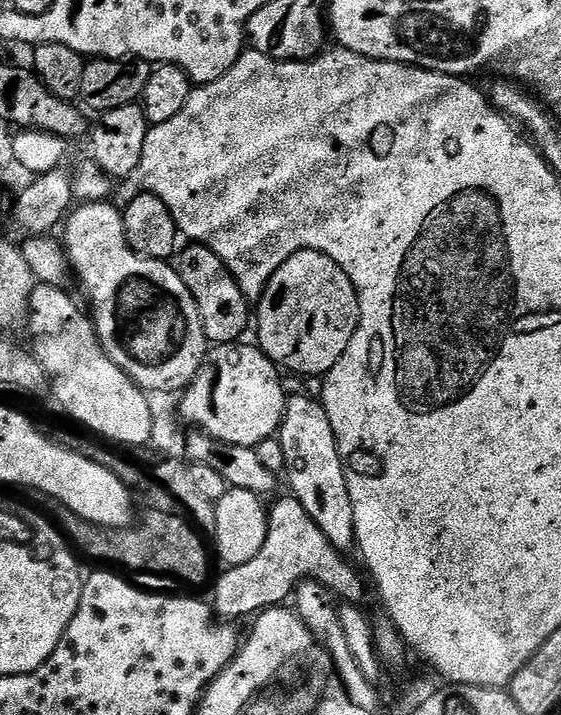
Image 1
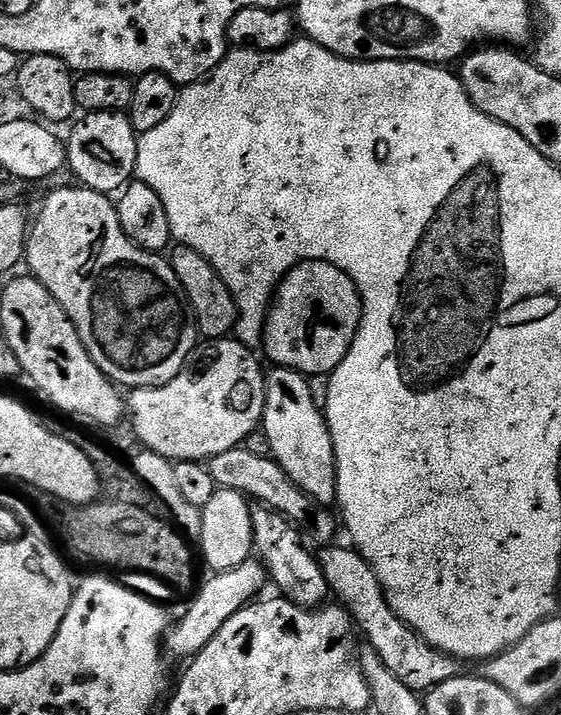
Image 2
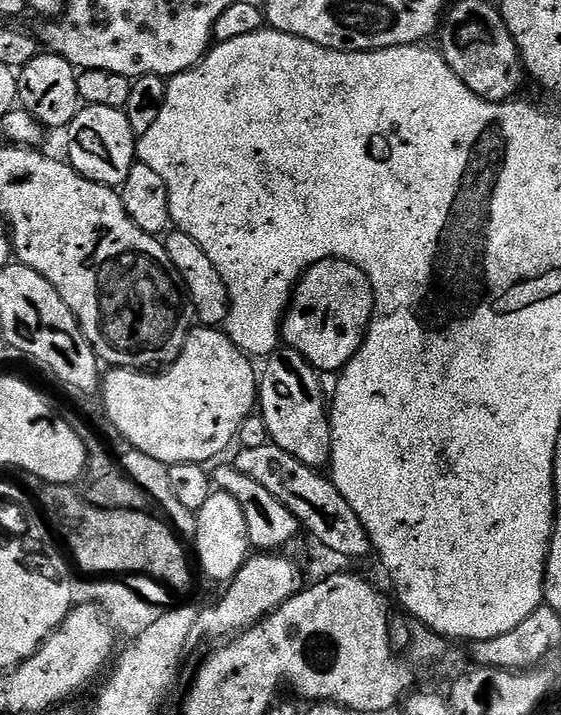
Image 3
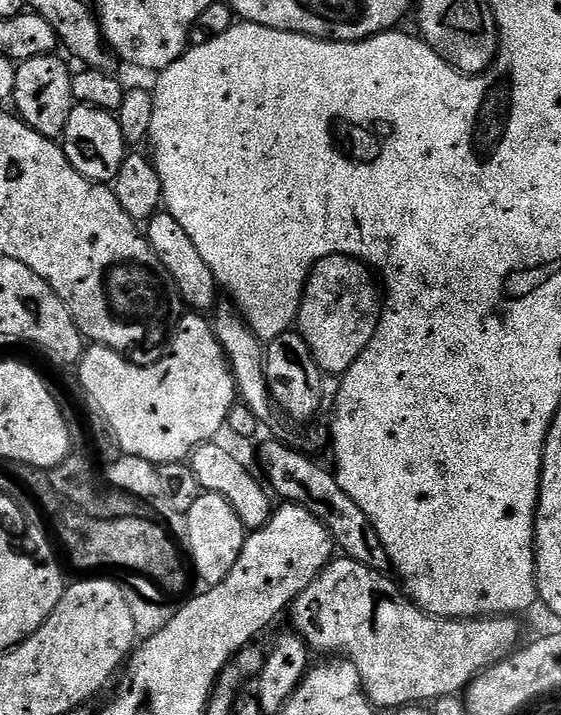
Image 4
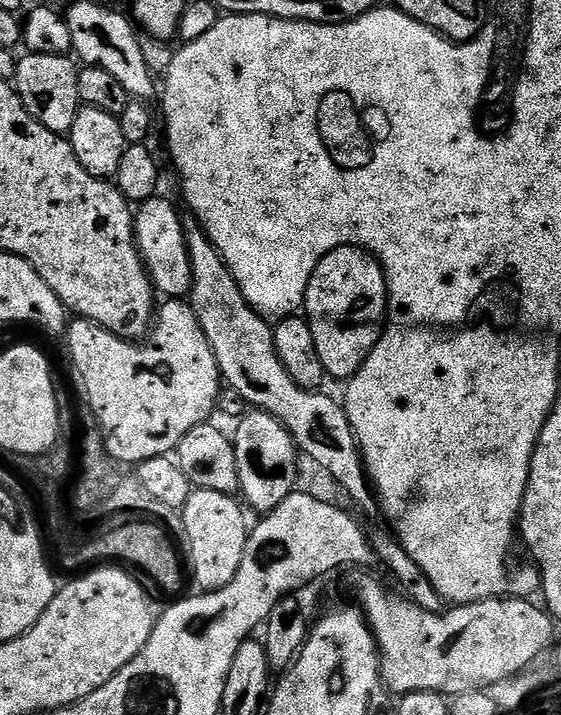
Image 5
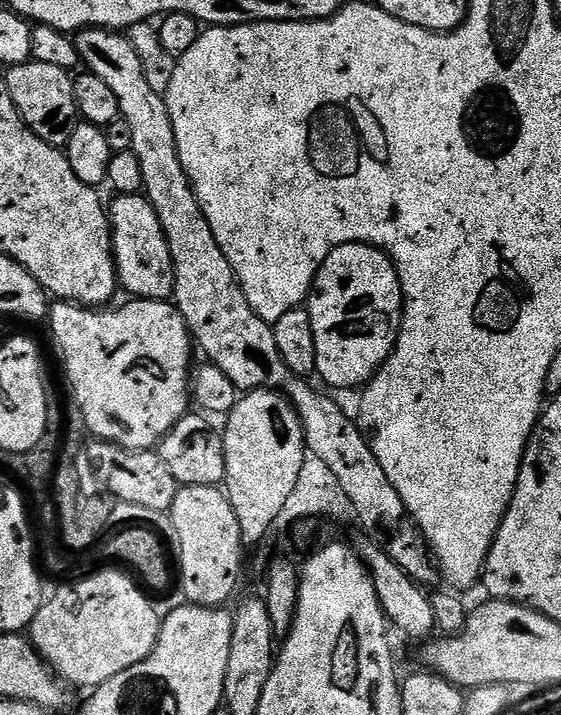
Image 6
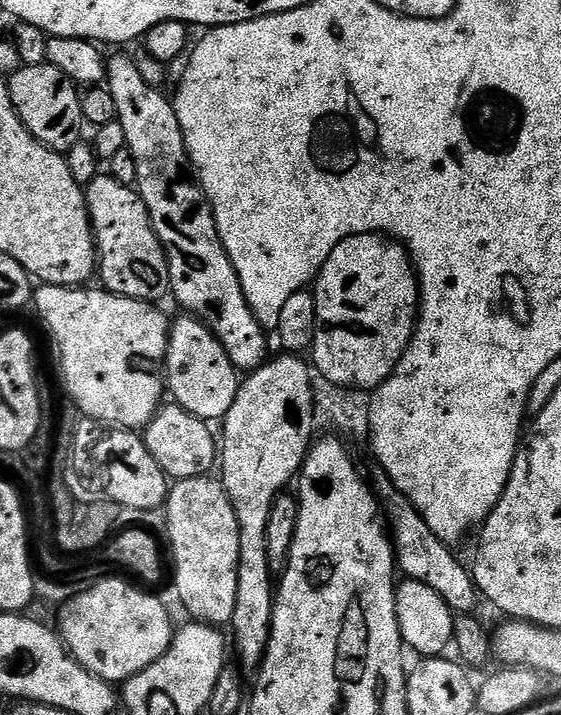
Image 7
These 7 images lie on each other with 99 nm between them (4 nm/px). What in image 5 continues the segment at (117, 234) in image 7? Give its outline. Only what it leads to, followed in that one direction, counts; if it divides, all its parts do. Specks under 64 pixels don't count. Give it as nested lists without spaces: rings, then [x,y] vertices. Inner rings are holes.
[[[145,200],[134,212],[134,239],[140,261],[148,271],[153,289],[164,298],[184,298],[192,290],[192,267],[188,258],[186,228],[180,225],[176,208],[168,200]]]

